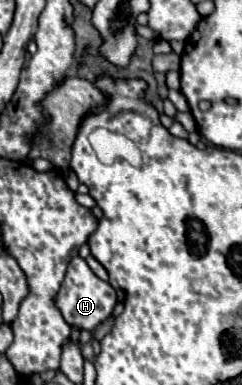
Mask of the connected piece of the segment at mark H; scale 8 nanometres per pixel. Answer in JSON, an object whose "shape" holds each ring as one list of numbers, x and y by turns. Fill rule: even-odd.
{"shape":[[75,256,67,268,65,280,61,282,61,288,55,296,55,306,59,308,61,316,67,320,71,328,93,332,103,320,107,320,117,304,117,292,103,280,99,280,87,266,87,262,81,256]]}

